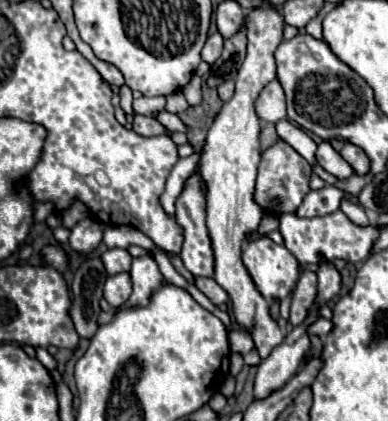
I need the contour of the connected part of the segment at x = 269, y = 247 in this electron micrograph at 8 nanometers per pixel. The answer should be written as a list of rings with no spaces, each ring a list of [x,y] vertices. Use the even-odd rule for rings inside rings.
[[[260,238],[244,248],[242,260],[264,298],[282,300],[294,292],[300,264],[284,246],[274,244],[270,238]]]

